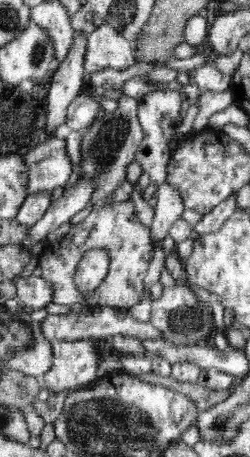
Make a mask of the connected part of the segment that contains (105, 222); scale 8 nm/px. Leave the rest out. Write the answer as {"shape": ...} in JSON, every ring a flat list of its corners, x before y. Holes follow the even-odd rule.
{"shape":[[132,199,118,202,108,208,92,210,82,222,73,224,70,231,58,242,46,243,37,262,42,270,41,278,51,285,53,303,71,306,72,303,84,305,89,309,95,306,109,306,121,310,128,310,134,306,142,296,144,278,150,261,153,246,150,243,148,226,136,222,136,204],[92,248,107,248,110,255,110,266,106,280,96,290,96,294,82,297,73,280,76,262,84,256,86,250]]}

